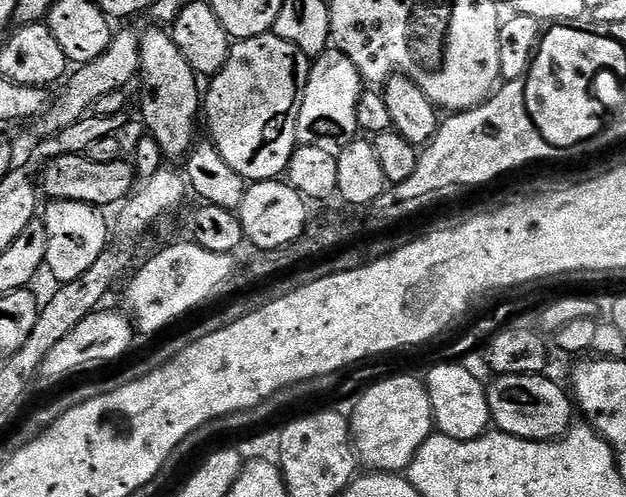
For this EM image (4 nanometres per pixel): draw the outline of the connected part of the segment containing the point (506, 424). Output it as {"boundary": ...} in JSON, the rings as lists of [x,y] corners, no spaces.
{"boundary":[[[501,374],[487,383],[488,403],[495,429],[531,442],[552,442],[573,425],[574,402],[569,391],[544,374]]]}

